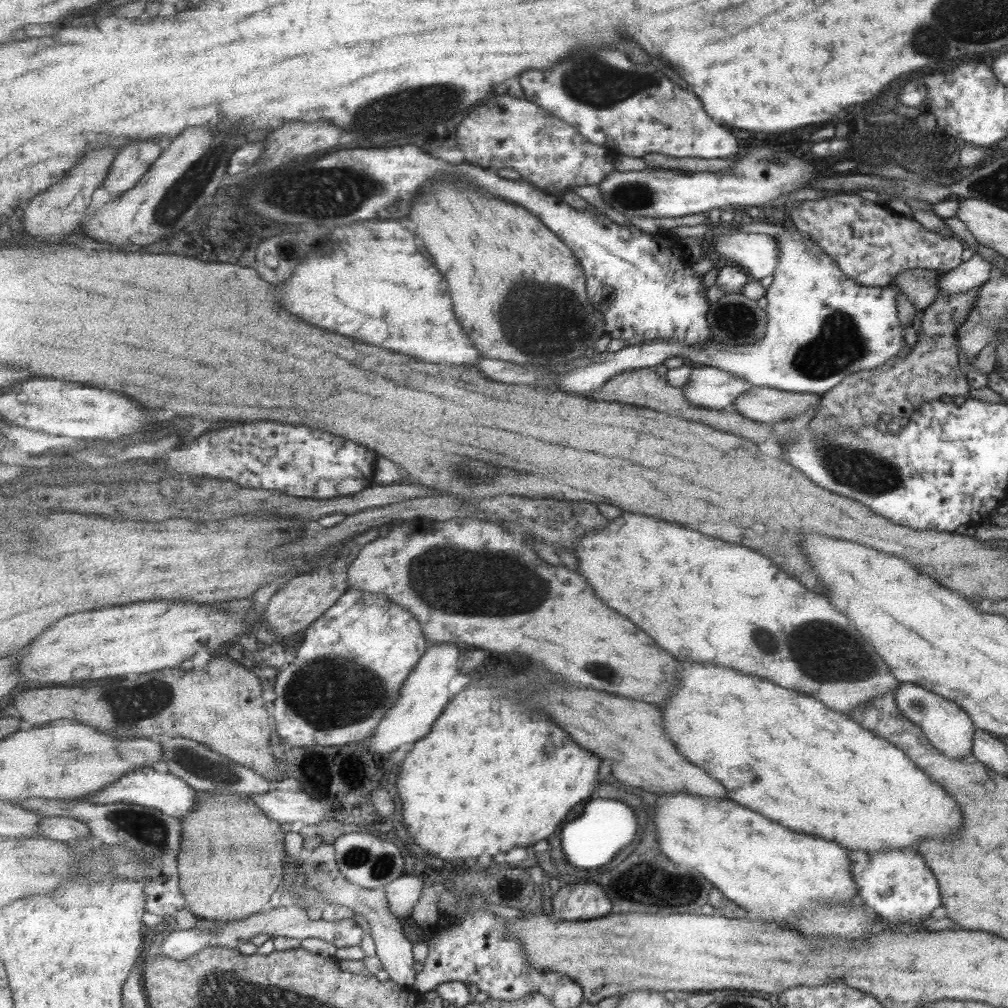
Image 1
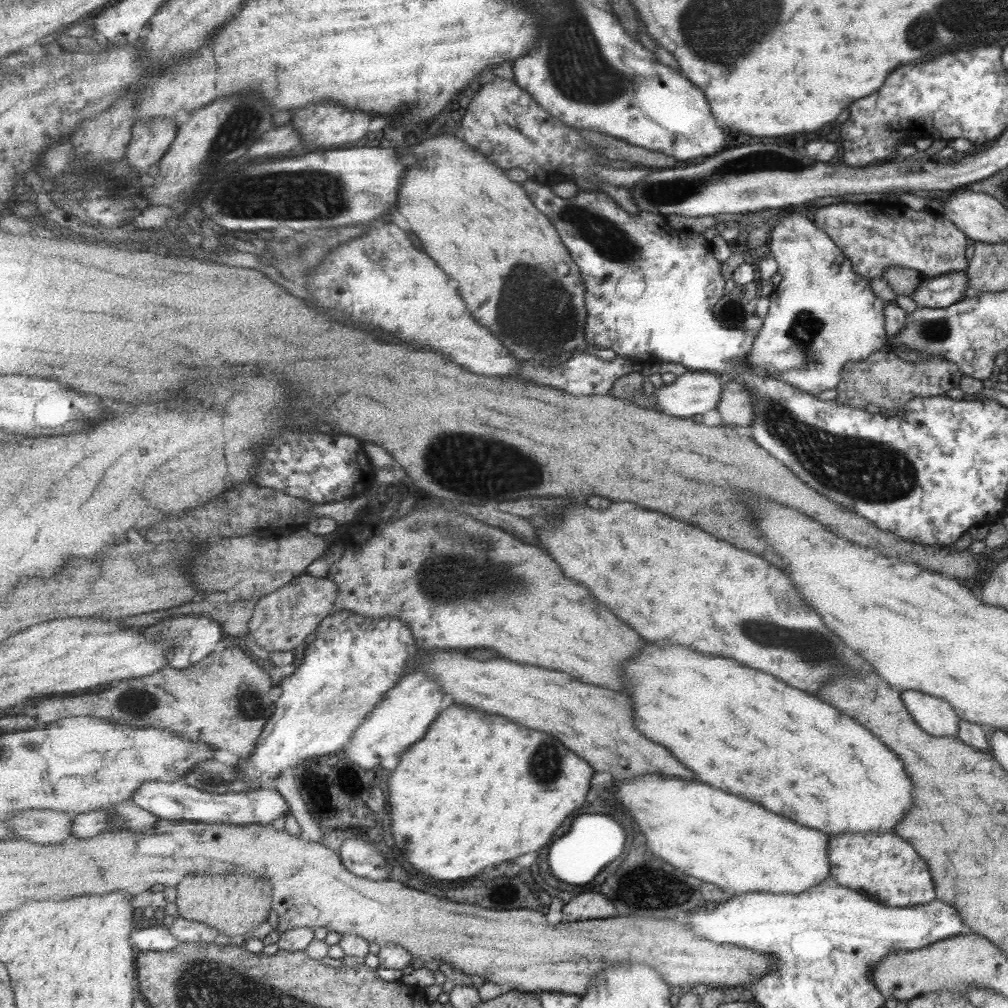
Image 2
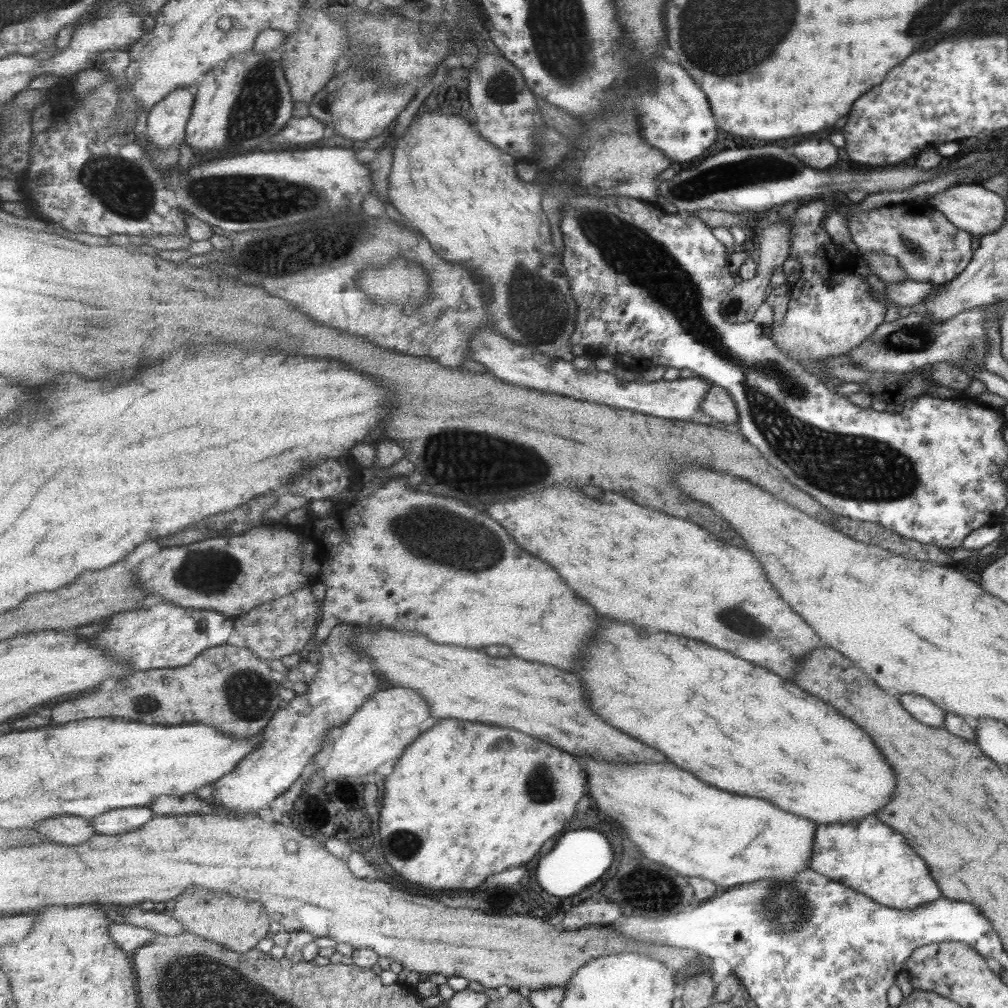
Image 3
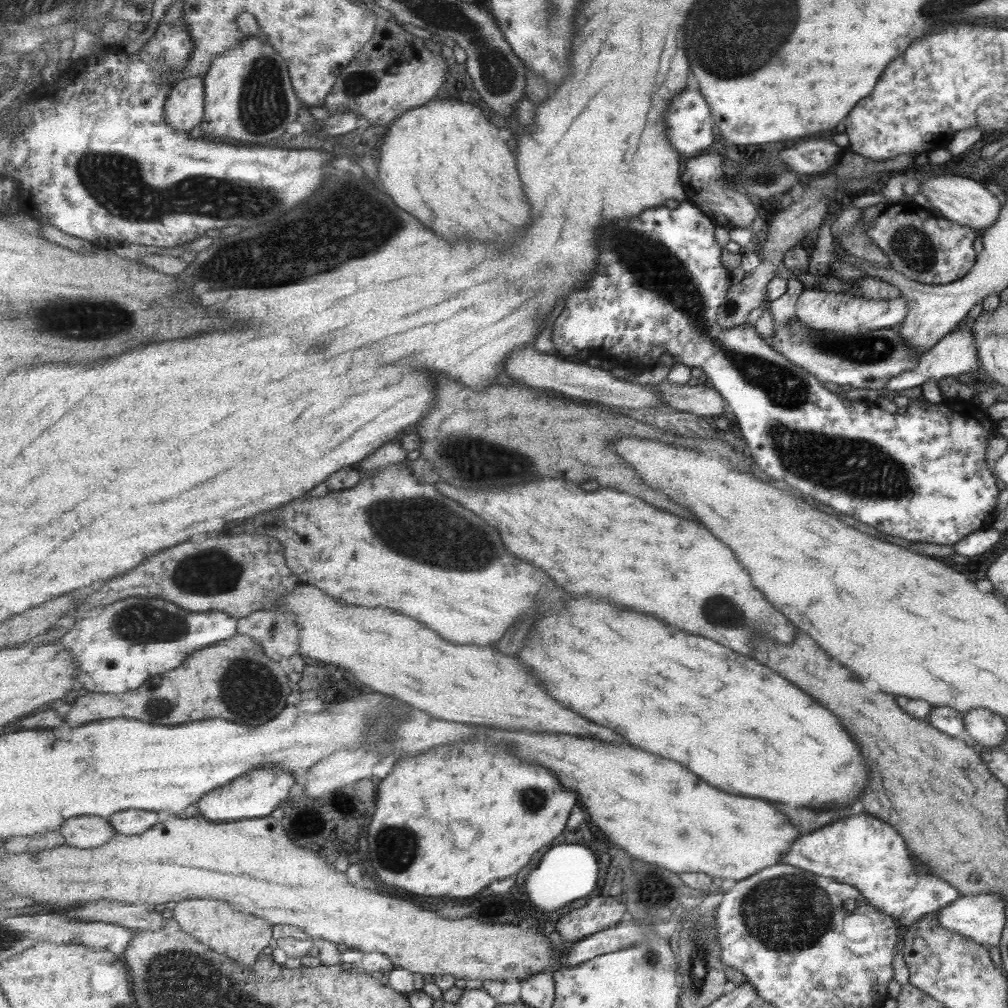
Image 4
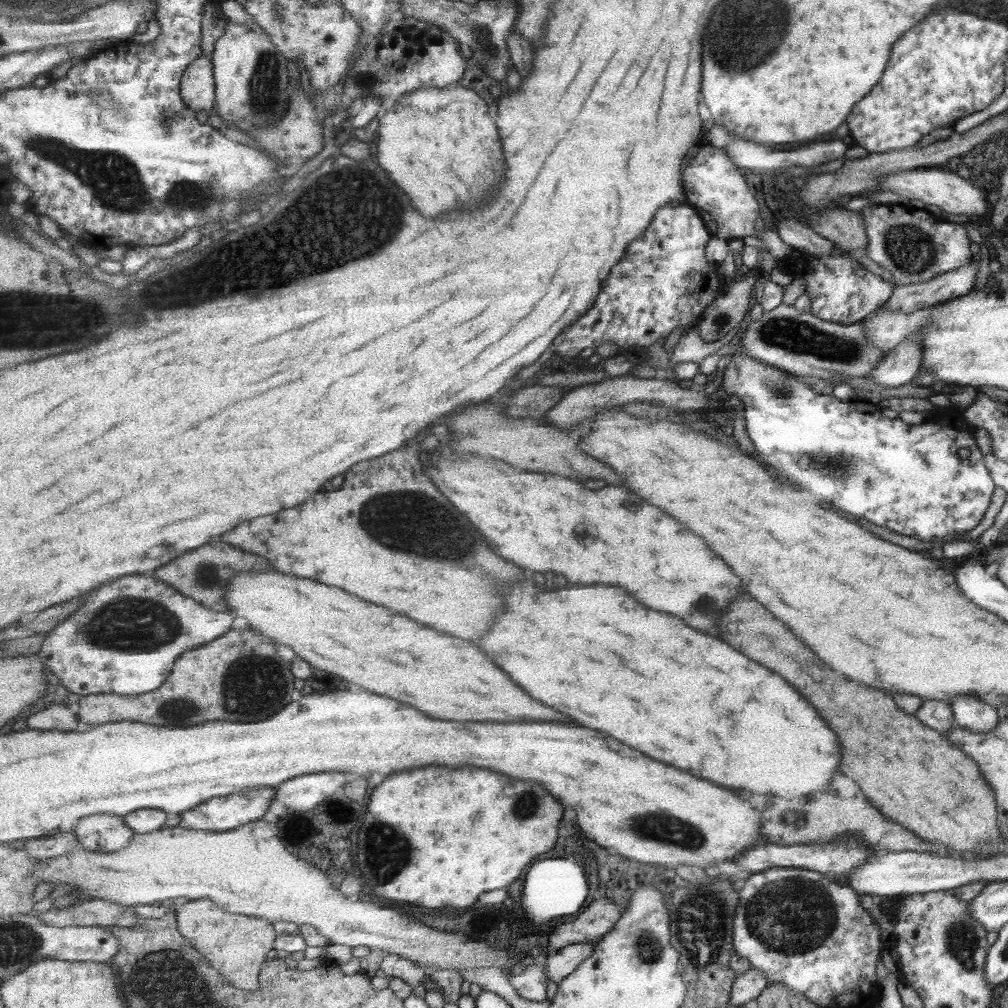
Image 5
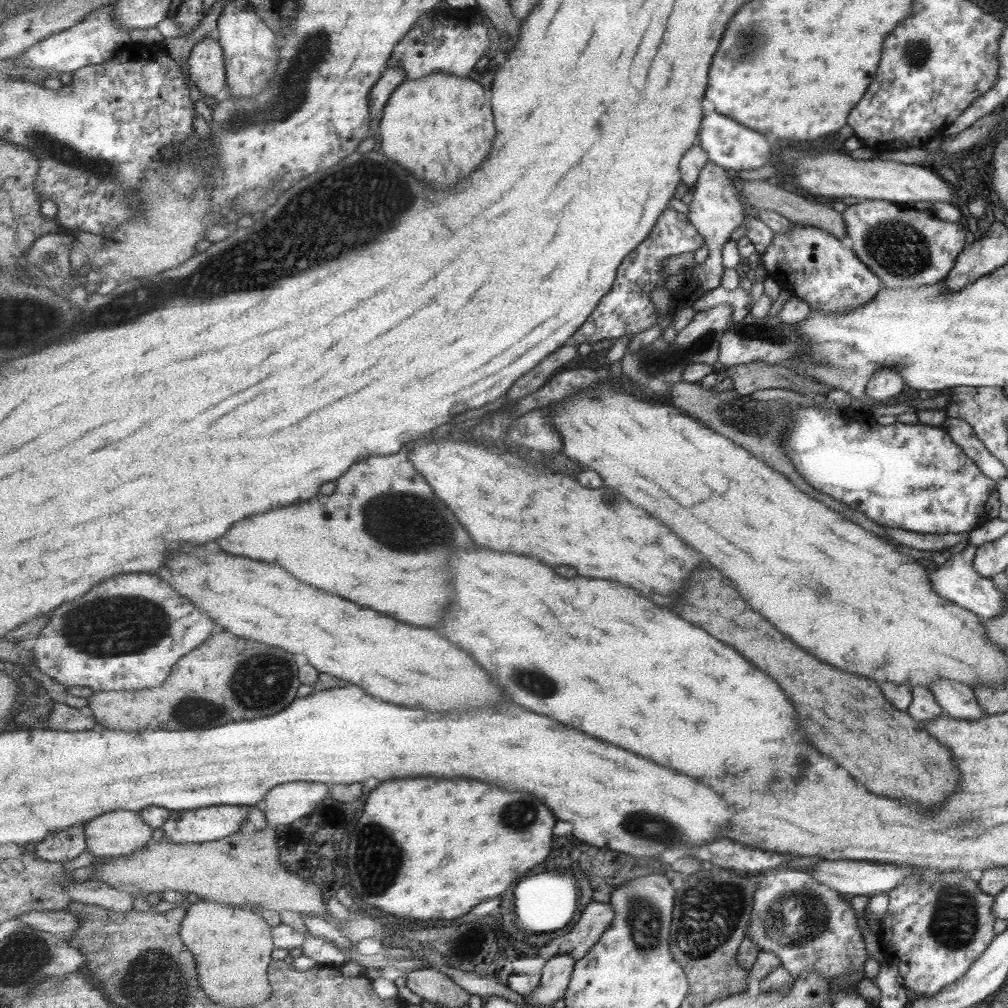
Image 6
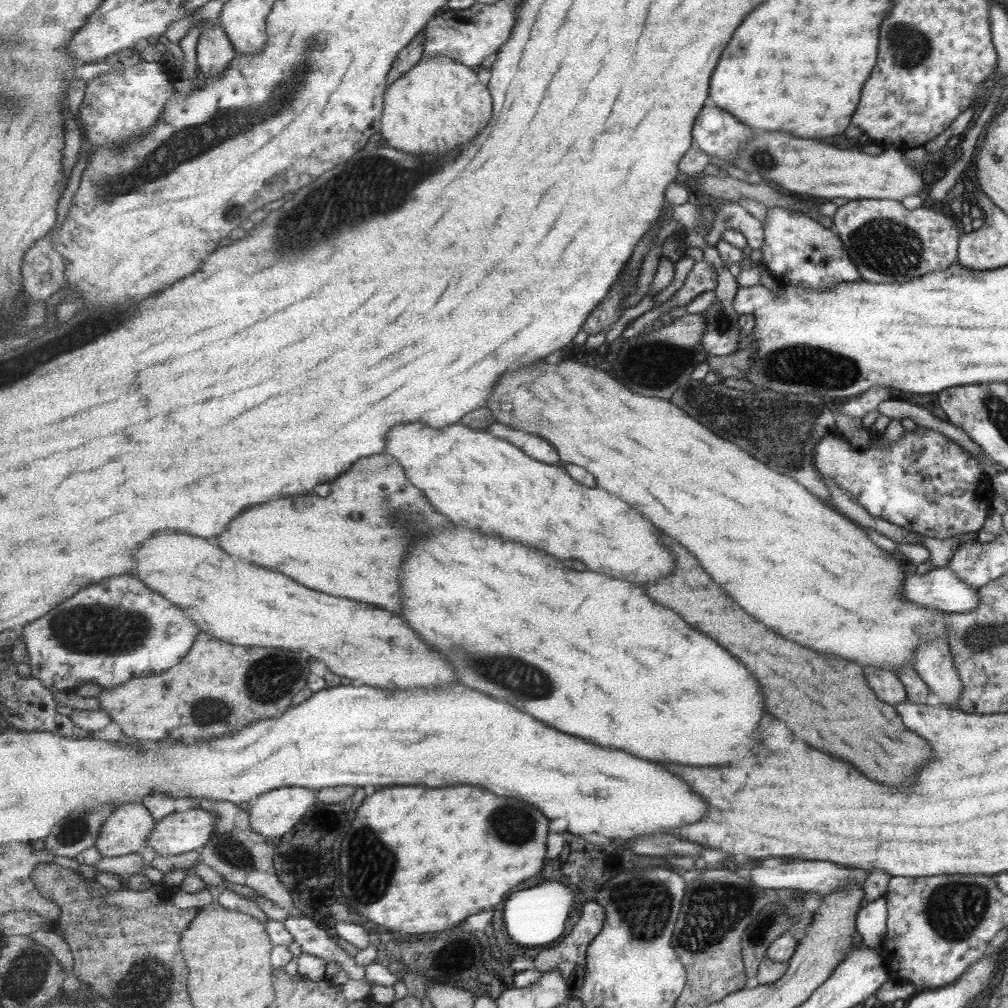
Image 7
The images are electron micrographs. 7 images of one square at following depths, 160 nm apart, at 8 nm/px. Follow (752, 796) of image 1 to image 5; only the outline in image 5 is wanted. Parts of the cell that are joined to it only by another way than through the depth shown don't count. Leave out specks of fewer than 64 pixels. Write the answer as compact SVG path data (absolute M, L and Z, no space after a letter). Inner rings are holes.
M533 580L521 582L521 586L509 586L507 592L507 608L499 616L499 622L495 624L493 638L483 640L483 648L487 652L507 652L507 654L489 654L505 672L519 684L525 684L521 688L527 688L531 696L535 696L539 702L559 708L559 712L571 716L579 724L609 724L609 726L589 726L593 730L607 732L609 736L623 740L623 744L631 748L639 748L643 754L663 760L665 764L673 764L677 768L683 768L687 772L693 772L693 776L711 780L715 784L723 784L725 788L739 788L739 790L751 790L757 794L773 794L773 796L803 796L809 792L817 792L825 788L831 780L831 772L839 766L839 742L835 734L827 728L827 724L817 716L817 712L807 704L783 678L767 670L765 666L753 662L745 654L731 648L727 642L707 636L703 632L697 632L689 628L683 620L675 616L667 616L667 612L655 612L649 610L645 604L639 604L635 598L627 594L623 588L613 586L573 586L563 588L557 592L539 592Z

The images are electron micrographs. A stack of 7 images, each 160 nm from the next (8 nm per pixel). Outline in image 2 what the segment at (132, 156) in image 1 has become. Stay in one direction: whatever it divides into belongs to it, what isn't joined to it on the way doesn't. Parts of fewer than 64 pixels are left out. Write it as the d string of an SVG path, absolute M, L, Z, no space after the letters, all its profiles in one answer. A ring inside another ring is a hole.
M154 118L136 123L125 157L138 172L142 184L148 186L154 182L149 170L151 166L157 166L170 151L179 129L171 118Z

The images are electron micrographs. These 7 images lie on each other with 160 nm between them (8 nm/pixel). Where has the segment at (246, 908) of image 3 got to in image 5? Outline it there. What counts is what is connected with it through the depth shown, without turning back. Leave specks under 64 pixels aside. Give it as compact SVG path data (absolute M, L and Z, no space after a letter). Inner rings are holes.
M211 899L184 904L178 908L176 915L182 935L193 940L193 945L212 962L223 978L240 989L254 991L260 987L263 963L271 948L275 949L278 937L270 920L235 914Z

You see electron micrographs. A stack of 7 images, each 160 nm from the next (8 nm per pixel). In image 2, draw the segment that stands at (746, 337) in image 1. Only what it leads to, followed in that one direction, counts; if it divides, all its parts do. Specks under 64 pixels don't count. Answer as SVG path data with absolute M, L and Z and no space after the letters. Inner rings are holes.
M756 283L738 285L730 295L723 295L715 305L715 316L719 316L719 322L727 324L727 328L729 328L729 314L733 314L733 320L737 320L737 324L733 324L733 328L758 332L762 329L765 319L757 316L757 312L755 312L758 297Z

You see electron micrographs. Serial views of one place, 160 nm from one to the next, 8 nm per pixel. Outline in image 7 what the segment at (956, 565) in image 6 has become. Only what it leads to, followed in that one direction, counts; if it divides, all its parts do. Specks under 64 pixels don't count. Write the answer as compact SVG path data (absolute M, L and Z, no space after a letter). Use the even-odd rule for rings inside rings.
M947 566L934 568L925 574L911 574L905 578L903 584L903 598L909 602L918 604L921 608L935 610L947 614L964 614L977 610L981 606L980 590L971 588L971 585L963 584L958 576Z

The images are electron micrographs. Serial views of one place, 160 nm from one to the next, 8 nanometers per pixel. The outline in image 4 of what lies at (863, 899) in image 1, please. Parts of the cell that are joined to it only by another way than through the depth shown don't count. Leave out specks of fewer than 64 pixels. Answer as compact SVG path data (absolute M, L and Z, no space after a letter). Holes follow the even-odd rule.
M861 810L799 835L784 852L780 862L817 876L831 877L842 884L853 885L879 912L894 917L904 927L959 898L957 888L951 888L937 876L916 871L913 856L907 854L897 830L893 830L886 821Z

